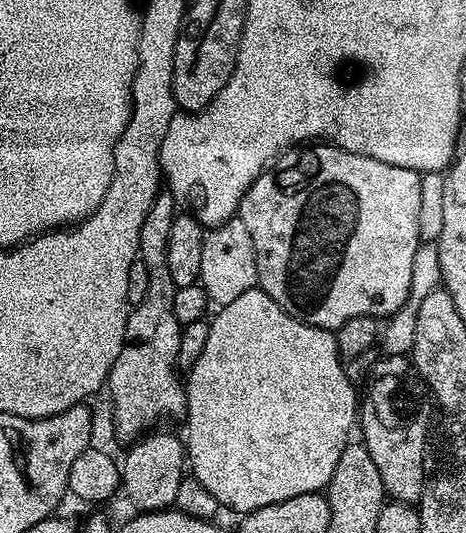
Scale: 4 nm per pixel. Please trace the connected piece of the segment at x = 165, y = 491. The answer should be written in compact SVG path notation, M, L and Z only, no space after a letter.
M162 428L154 429L136 439L128 447L125 459L120 459L121 490L129 497L129 502L137 512L167 510L175 503L179 484L187 477L187 446L173 434Z

